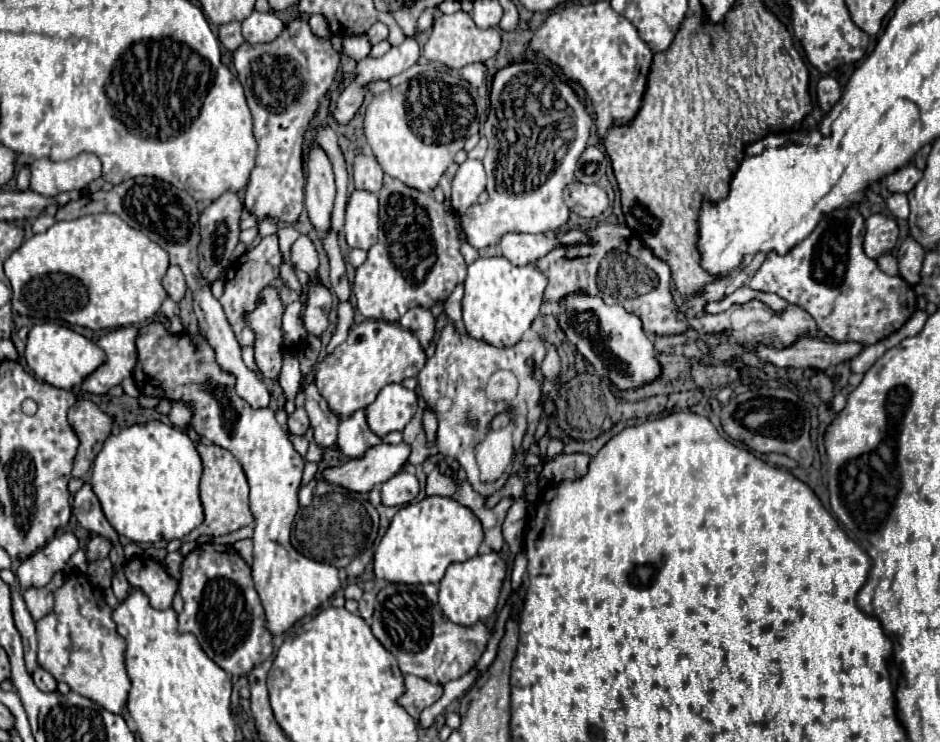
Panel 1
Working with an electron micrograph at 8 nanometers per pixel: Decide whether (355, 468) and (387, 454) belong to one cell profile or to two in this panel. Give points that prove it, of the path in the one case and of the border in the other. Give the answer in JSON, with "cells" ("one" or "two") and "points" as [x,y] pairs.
{"cells":"one","points":[[370,457]]}

